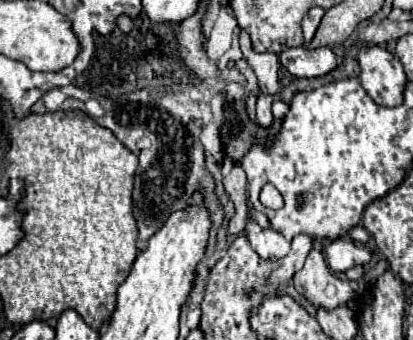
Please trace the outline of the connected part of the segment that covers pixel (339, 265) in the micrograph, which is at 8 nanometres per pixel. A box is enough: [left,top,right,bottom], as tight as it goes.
[324,238,370,272]

